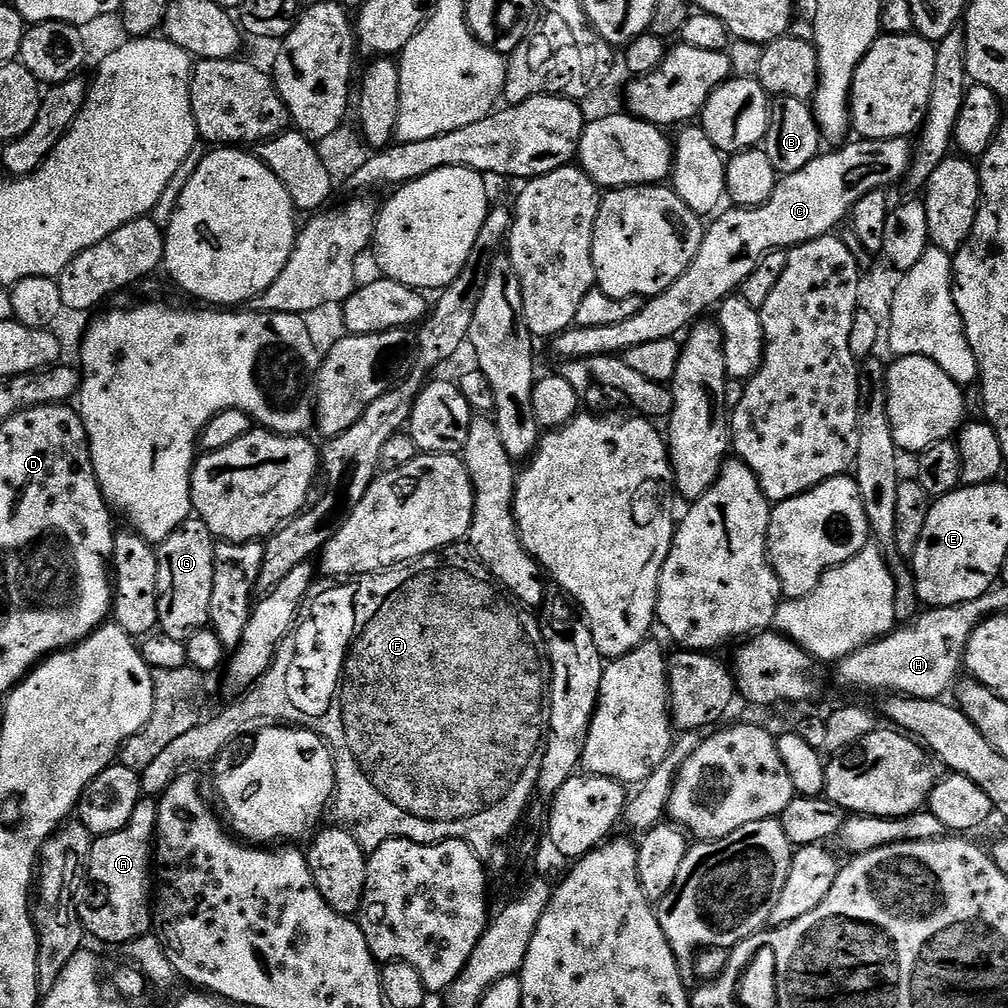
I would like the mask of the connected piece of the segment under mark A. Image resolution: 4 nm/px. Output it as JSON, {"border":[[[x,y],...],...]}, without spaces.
{"border":[[[141,798],[127,828],[114,834],[97,836],[92,841],[92,849],[86,867],[86,875],[92,879],[96,887],[96,908],[84,908],[78,912],[78,919],[84,926],[89,937],[101,940],[104,944],[131,945],[133,940],[139,940],[153,931],[153,905],[150,903],[150,861],[154,856],[154,841],[156,839],[156,805],[152,798]]]}

